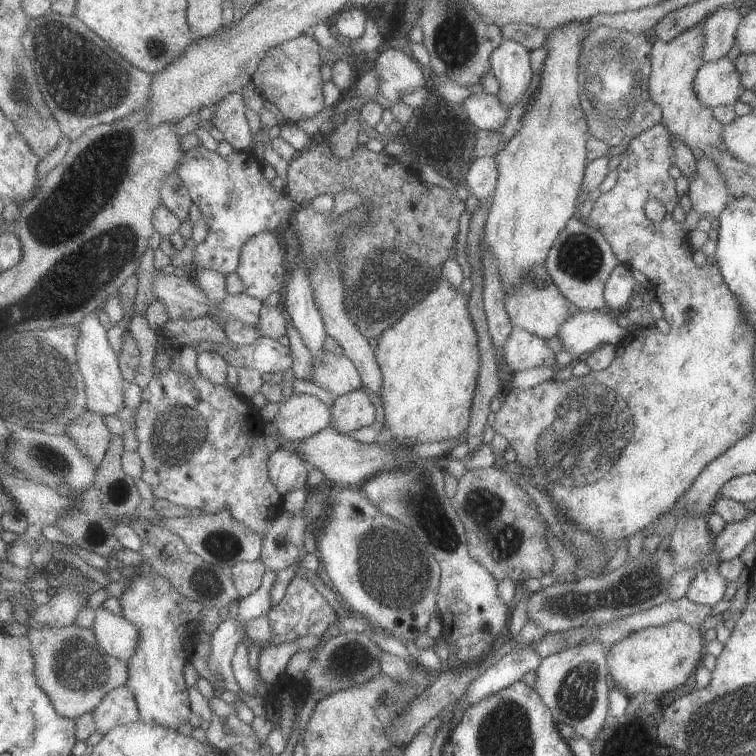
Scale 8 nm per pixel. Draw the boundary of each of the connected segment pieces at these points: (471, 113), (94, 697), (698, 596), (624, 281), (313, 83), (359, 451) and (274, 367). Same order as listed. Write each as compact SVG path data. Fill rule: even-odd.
M482 92L470 95L459 106L465 111L468 119L476 129L492 130L497 132L507 120L508 112L495 96Z
M36 625L27 627L36 660L36 679L49 695L60 715L78 719L93 713L107 693L128 684L128 662L111 656L100 644L95 631L69 625L51 628Z
M717 568L699 569L691 578L683 597L692 603L709 605L721 600L725 590L725 579L717 572Z
M617 262L603 287L604 308L610 310L614 315L624 313L635 282L631 270Z
M310 34L290 40L271 49L262 59L253 81L264 100L277 106L287 122L299 122L305 118L315 118L325 110L323 78L321 78L321 46Z
M329 426L318 432L315 436L300 441L287 440L277 428L267 430L270 436L278 441L278 448L284 448L299 453L303 460L319 469L324 478L324 483L358 486L365 479L373 476L381 468L397 466L399 462L393 458L387 447L376 444L365 444L356 441L351 436L340 433L333 426Z
M260 336L253 344L235 345L233 341L192 342L197 356L207 350L222 354L235 367L254 368L260 374L271 372L279 378L285 370L293 368L294 354L291 347L283 346L280 340Z

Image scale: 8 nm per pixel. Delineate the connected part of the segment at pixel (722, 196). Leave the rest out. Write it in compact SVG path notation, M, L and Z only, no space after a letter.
M709 159L695 160L695 165L698 174L689 181L686 194L690 200L690 208L701 217L719 214L729 200L726 182Z

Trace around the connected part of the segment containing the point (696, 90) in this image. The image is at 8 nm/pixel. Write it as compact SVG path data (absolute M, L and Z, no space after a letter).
M726 57L703 63L692 78L691 88L697 100L709 108L733 104L743 90L734 62Z

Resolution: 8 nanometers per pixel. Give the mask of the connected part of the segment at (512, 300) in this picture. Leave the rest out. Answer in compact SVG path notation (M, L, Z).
M543 263L533 265L518 278L514 286L507 285L502 294L502 303L512 326L522 328L543 340L555 336L560 324L569 316L569 302L559 294Z

